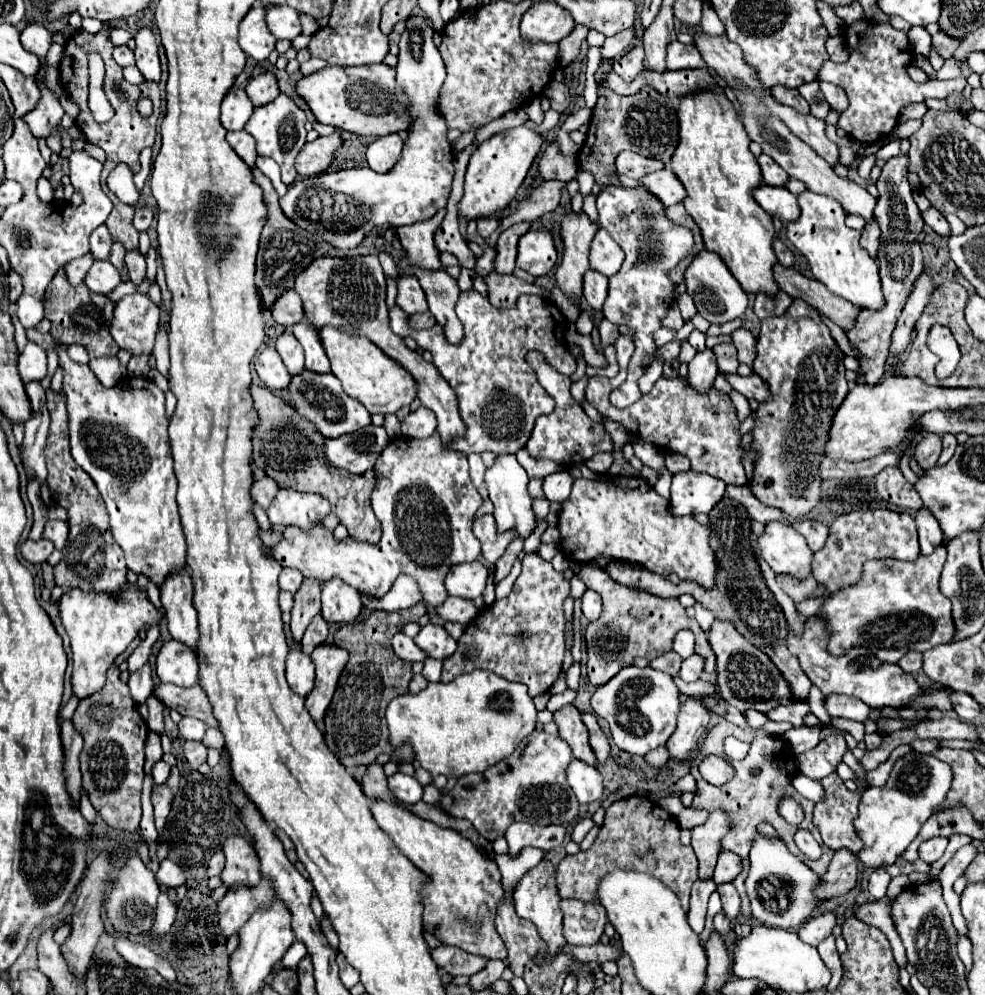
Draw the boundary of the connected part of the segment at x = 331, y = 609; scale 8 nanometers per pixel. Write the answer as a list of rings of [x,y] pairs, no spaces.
[[[332,579],[322,585],[322,617],[326,623],[350,625],[360,617],[362,609],[360,593],[344,585],[344,581]]]

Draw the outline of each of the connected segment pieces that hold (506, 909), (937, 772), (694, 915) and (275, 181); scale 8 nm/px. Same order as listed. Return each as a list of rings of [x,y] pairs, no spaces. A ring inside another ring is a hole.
[[[504,895],[496,913],[496,929],[506,943],[506,949],[508,949],[506,963],[510,971],[516,977],[522,977],[524,965],[536,953],[540,953],[540,935],[536,933],[536,927],[530,921],[520,919],[514,911],[512,897]]]
[[[932,755],[902,757],[896,761],[890,779],[884,787],[868,787],[862,795],[858,817],[854,819],[856,835],[864,847],[858,851],[858,859],[864,867],[880,869],[896,863],[906,847],[916,839],[924,821],[932,815],[932,807],[944,801],[952,783],[950,767]]]
[[[706,879],[706,881],[696,881],[692,887],[692,895],[690,895],[690,911],[688,911],[688,925],[692,925],[692,931],[696,935],[702,933],[704,929],[704,917],[706,917],[706,907],[708,907],[708,897],[710,893],[716,889],[714,879]]]
[[[258,157],[258,159],[256,159],[256,167],[272,181],[272,185],[274,185],[274,189],[276,189],[278,195],[284,195],[284,193],[286,193],[288,187],[286,187],[286,185],[282,183],[282,179],[280,179],[280,167],[276,165],[276,161],[272,161],[270,157],[266,157],[266,159],[264,159],[264,157]]]

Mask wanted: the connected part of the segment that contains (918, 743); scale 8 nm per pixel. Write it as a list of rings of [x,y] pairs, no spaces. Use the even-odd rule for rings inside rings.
[[[920,739],[912,741],[912,743],[910,743],[910,747],[912,747],[912,749],[916,749],[916,751],[920,751],[920,753],[932,753],[932,751],[934,751],[934,749],[938,749],[940,745],[938,745],[938,741],[936,741],[936,739]]]

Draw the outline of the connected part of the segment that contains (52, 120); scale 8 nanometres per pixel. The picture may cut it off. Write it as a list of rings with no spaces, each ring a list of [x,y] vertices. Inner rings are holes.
[[[44,65],[40,67],[38,75],[36,75],[36,85],[40,87],[40,101],[36,105],[36,109],[32,109],[30,113],[24,115],[24,121],[28,121],[28,127],[32,129],[34,137],[48,137],[50,131],[54,127],[60,125],[60,119],[64,115],[64,109],[58,101],[58,97],[54,95],[54,91],[50,91],[46,85],[44,85]]]

